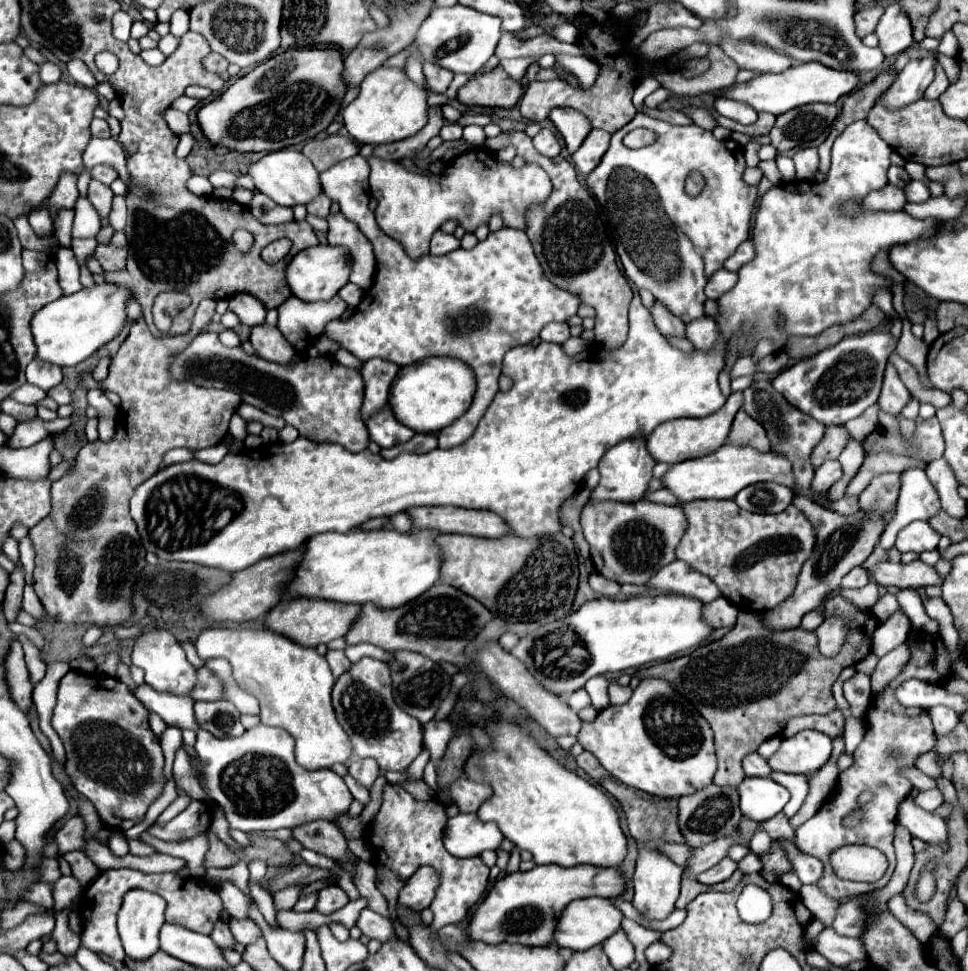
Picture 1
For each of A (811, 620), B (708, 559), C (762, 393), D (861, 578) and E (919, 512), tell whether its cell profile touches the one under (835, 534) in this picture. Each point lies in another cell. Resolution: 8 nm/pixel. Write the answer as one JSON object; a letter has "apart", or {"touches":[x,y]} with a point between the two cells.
{"A":{"touches":[812,610]},"B":{"touches":[805,561]},"C":{"touches":[805,496]},"D":{"touches":[847,573]},"E":{"touches":[898,492]}}

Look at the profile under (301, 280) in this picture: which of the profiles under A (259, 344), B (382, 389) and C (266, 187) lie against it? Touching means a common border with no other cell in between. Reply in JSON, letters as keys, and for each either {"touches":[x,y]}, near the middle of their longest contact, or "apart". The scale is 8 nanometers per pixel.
{"A":"apart","B":"apart","C":"apart"}

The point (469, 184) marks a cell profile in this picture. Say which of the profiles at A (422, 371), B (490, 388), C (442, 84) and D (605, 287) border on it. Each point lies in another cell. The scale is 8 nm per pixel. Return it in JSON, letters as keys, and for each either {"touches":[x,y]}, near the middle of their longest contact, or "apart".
{"A":"apart","B":{"touches":[396,240]},"C":"apart","D":{"touches":[548,194]}}

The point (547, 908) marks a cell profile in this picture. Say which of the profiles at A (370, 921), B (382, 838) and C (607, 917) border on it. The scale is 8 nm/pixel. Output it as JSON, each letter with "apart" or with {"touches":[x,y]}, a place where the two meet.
{"A":"apart","B":{"touches":[479,901]},"C":{"touches":[573,901]}}

